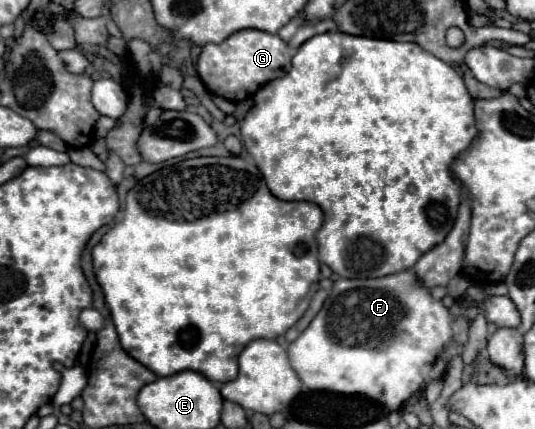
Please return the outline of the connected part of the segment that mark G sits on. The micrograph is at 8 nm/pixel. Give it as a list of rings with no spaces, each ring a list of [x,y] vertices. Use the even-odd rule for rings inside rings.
[[[245,29],[235,31],[223,43],[205,45],[197,61],[197,73],[209,93],[237,103],[251,97],[261,85],[269,83],[271,79],[283,77],[291,69],[291,57],[293,49],[279,35],[269,35],[257,29]],[[225,67],[229,67],[227,71],[231,73],[227,75],[231,77],[225,77]]]

